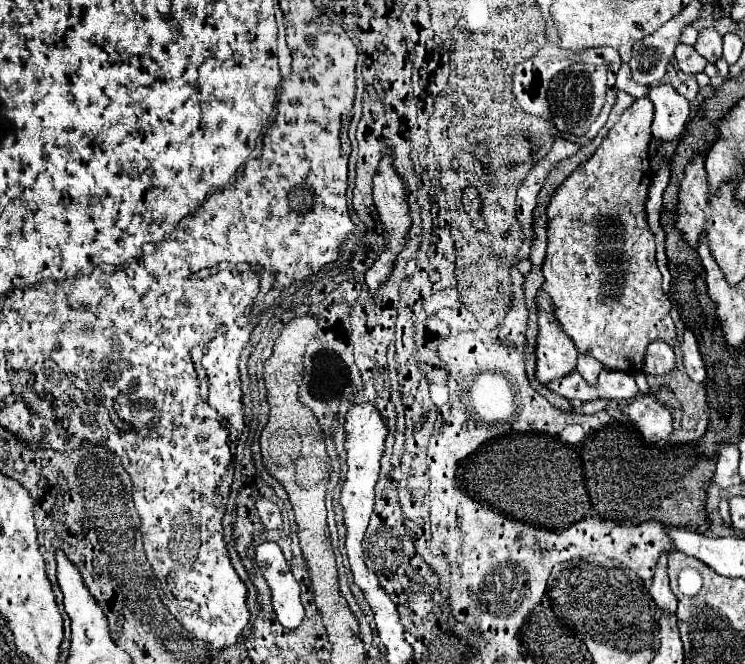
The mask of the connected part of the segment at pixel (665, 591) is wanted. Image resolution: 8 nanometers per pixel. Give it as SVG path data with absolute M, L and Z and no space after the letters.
M662 552L662 556L658 558L654 576L652 576L652 584L650 584L650 594L656 600L656 604L666 610L666 612L676 612L676 596L670 590L670 580L668 580L668 564L666 564L668 554Z

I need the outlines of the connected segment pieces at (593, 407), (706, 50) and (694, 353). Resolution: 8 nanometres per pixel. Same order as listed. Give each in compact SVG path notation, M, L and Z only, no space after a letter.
M599 399L595 401L582 403L580 406L573 406L570 411L579 414L594 414L598 411L604 410L608 400Z
M712 28L710 30L702 30L694 48L708 62L716 64L722 58L722 36L716 30L712 30Z
M686 330L684 338L682 338L682 356L684 356L684 368L686 374L696 382L696 384L704 384L706 382L706 368L704 368L704 360L700 356L698 344L696 344L696 336Z

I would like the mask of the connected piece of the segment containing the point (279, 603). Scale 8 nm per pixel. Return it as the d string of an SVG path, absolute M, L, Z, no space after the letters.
M276 542L260 544L256 548L256 564L272 590L272 606L278 622L286 630L296 630L306 614L300 600L300 584L292 576L280 546Z

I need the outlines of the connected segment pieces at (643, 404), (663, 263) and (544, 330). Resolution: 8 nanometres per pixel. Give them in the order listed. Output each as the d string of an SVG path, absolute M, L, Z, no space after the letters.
M652 394L636 396L622 408L622 412L636 424L646 442L668 440L672 432L672 416L666 406L654 400Z
M662 164L662 170L654 176L650 188L648 188L648 202L646 202L646 212L648 212L648 224L650 224L650 230L654 232L654 238L656 238L656 260L658 260L658 268L664 276L664 290L668 292L670 290L670 270L668 270L668 260L666 260L666 248L664 248L664 242L666 242L666 234L662 230L662 224L660 224L660 216L662 216L662 192L666 188L670 180L670 166Z
M538 292L538 346L536 346L536 378L546 384L568 372L576 370L576 348L572 340L560 328L560 322L554 316L554 304L546 292Z

